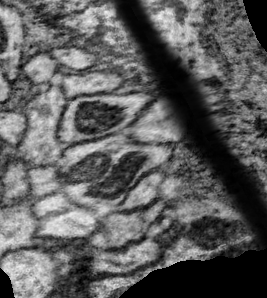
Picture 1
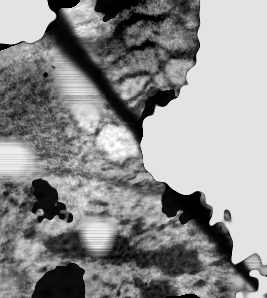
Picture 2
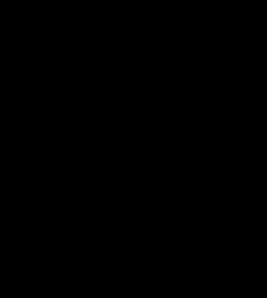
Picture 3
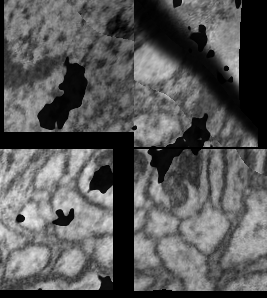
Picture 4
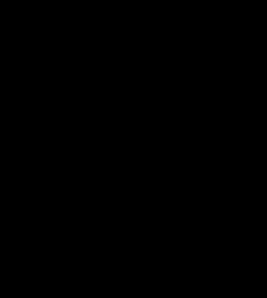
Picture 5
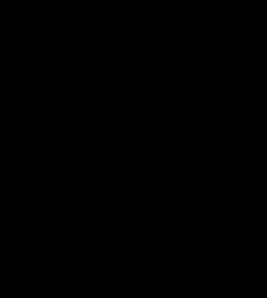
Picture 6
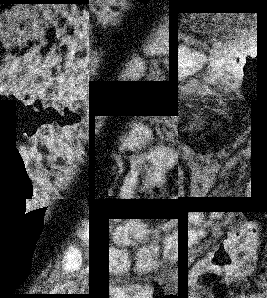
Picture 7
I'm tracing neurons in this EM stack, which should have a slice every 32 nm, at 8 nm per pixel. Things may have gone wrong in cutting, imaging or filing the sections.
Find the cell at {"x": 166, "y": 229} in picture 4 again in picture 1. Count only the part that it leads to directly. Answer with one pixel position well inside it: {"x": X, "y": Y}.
{"x": 42, "y": 181}

